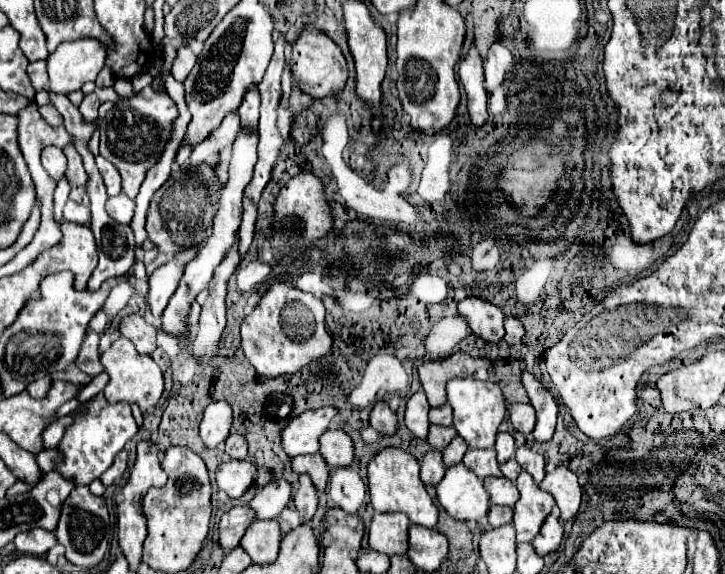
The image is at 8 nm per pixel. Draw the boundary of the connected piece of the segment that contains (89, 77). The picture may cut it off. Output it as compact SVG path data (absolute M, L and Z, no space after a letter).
M78 39L62 43L48 55L50 91L68 95L86 81L94 81L106 63L106 47L100 39Z

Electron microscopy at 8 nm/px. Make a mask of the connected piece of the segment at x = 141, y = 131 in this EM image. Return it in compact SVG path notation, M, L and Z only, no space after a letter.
M150 85L144 87L140 93L136 93L130 99L120 99L114 109L106 113L104 119L100 119L98 131L100 131L100 155L106 157L122 175L122 191L134 199L138 195L138 189L144 181L144 173L148 167L152 167L172 129L172 121L178 115L178 109L168 93L158 93Z

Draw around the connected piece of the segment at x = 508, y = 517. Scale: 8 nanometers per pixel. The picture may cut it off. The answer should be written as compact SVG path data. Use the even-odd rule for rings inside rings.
M492 505L488 519L492 527L502 527L502 525L510 525L514 517L514 511L510 507L500 507L500 505Z

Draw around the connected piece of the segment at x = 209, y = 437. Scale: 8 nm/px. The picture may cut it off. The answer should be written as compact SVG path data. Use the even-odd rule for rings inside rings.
M214 401L206 407L202 423L200 423L200 437L206 447L220 445L232 427L232 407L226 401Z

